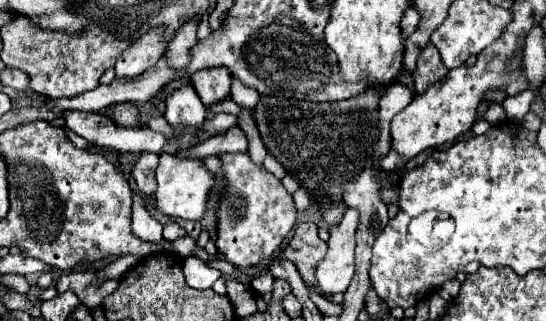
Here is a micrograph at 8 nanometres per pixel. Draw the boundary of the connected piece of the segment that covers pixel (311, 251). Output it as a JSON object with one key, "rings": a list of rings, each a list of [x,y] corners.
{"rings":[[[303,222],[297,226],[289,246],[281,252],[283,256],[287,256],[299,270],[301,278],[309,284],[313,284],[313,272],[317,268],[317,262],[325,256],[327,252],[327,242],[323,242],[317,236],[317,226],[313,222]]]}

